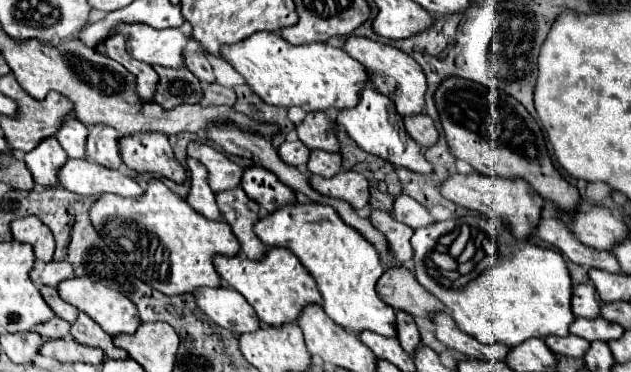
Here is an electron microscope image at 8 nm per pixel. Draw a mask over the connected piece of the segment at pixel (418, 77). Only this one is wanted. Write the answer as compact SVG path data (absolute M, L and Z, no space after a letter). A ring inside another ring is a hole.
M349 35L345 39L343 49L355 57L363 67L367 67L367 79L369 83L383 95L387 95L393 103L399 115L417 115L423 111L423 95L427 91L427 81L425 81L425 73L419 69L419 65L401 49L393 47L393 45L385 45L381 41L373 41L367 37L355 37Z

